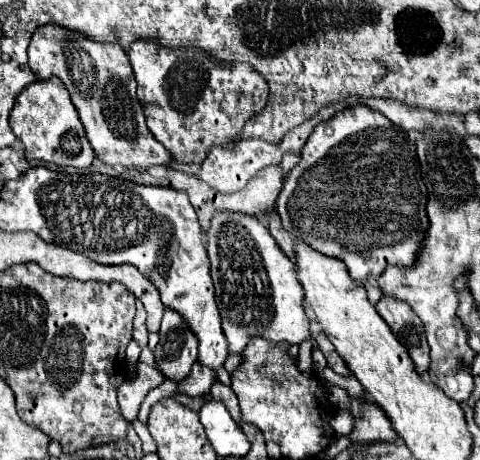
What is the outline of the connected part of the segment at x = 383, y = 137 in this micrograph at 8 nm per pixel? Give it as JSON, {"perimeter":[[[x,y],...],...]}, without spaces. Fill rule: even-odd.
{"perimeter":[[[357,103],[357,105],[349,107],[349,109],[339,111],[335,117],[331,117],[329,121],[323,121],[323,123],[319,123],[315,127],[315,131],[311,133],[309,141],[305,143],[305,147],[301,151],[301,161],[285,177],[283,191],[281,191],[279,199],[275,201],[275,209],[279,211],[285,229],[295,239],[303,239],[305,243],[309,243],[313,249],[317,249],[323,255],[331,255],[331,257],[341,259],[347,265],[353,279],[365,281],[369,277],[375,277],[375,279],[381,277],[381,273],[385,271],[387,265],[397,265],[397,267],[413,267],[415,265],[415,259],[417,259],[417,255],[421,251],[421,243],[425,239],[425,231],[429,229],[429,219],[427,219],[427,211],[425,211],[427,197],[429,197],[429,191],[427,191],[427,187],[423,183],[423,177],[421,177],[419,159],[415,155],[415,143],[409,141],[407,133],[401,131],[395,123],[391,123],[383,113],[379,113],[375,109],[369,109],[367,105]]]}

